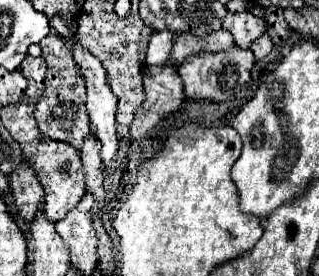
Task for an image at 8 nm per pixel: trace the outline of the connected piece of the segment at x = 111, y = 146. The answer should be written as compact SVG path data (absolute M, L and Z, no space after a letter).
M75 43L75 47L73 47L73 57L85 77L87 113L89 113L91 125L95 129L95 137L103 145L101 147L103 165L109 169L119 151L119 139L117 139L117 129L115 129L117 97L111 93L111 89L105 81L105 69L97 57L93 57L79 43Z

